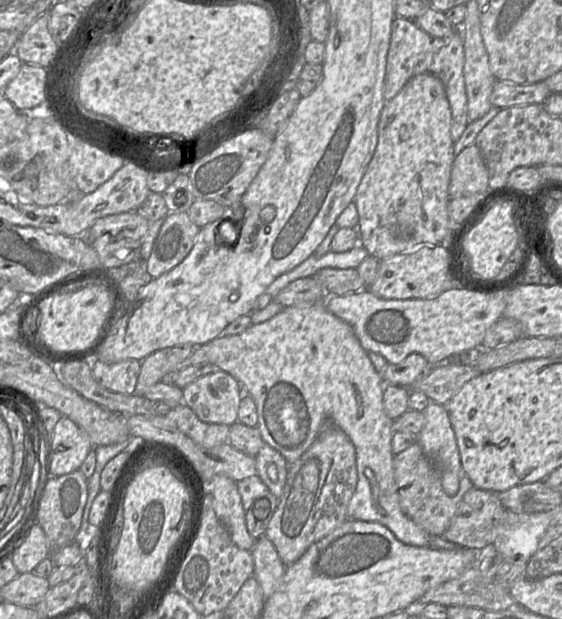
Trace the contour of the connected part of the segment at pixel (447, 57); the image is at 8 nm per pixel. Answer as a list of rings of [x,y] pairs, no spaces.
[[[396,16],[391,25],[390,46],[387,54],[384,79],[385,101],[393,99],[412,77],[423,73],[431,73],[437,76],[444,86],[452,113],[451,138],[455,143],[468,125],[468,98],[464,81],[464,46],[460,29],[456,29],[448,37],[437,38],[419,28],[414,20]]]

